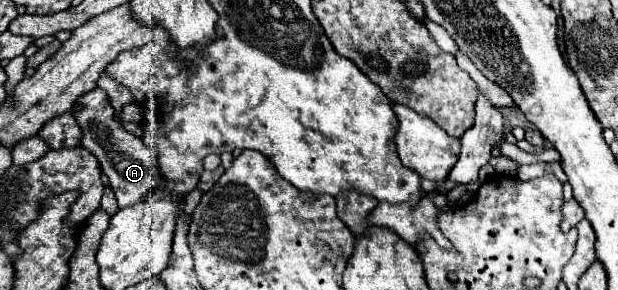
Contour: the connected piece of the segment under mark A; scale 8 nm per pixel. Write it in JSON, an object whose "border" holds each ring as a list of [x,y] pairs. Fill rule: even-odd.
{"border":[[[95,88],[87,94],[83,94],[77,102],[81,102],[81,110],[75,114],[77,122],[83,128],[81,146],[87,148],[101,164],[111,188],[115,190],[115,198],[119,208],[133,206],[139,198],[145,198],[151,194],[151,190],[157,190],[165,186],[165,178],[161,176],[157,154],[141,144],[141,140],[133,134],[127,134],[119,128],[119,124],[113,120],[113,106],[107,102],[107,94],[101,88]]]}

